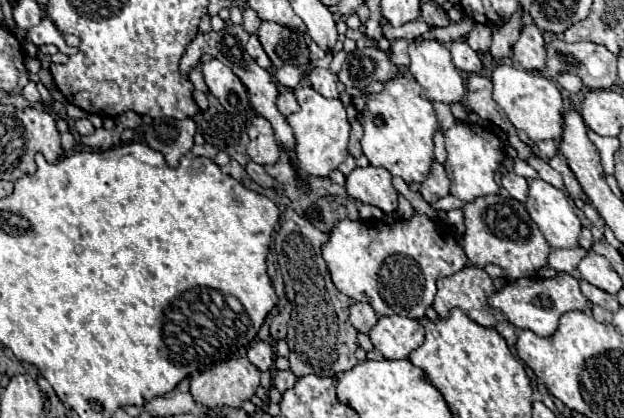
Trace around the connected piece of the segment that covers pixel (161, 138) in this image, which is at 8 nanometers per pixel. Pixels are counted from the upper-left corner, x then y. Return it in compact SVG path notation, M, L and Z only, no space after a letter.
M162 117L154 119L144 129L144 143L150 145L154 151L160 151L170 167L176 167L178 159L190 153L194 145L194 133L196 123L192 119L178 121L172 117Z

